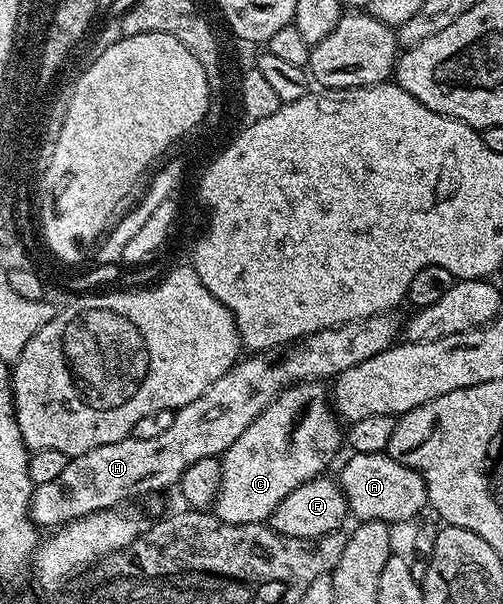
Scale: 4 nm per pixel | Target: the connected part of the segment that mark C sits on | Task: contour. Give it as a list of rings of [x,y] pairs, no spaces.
[[[316,380],[291,384],[282,389],[240,438],[222,453],[222,481],[212,505],[213,514],[226,525],[269,521],[276,506],[280,506],[296,486],[319,479],[325,473],[322,471],[333,462],[338,447],[343,444],[344,428],[328,399],[327,385]]]

